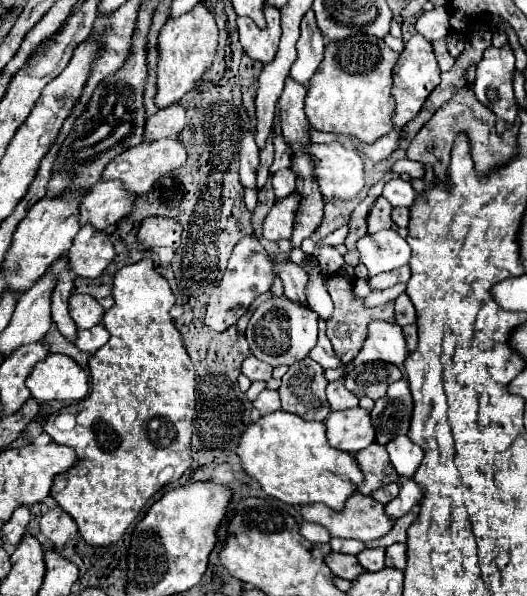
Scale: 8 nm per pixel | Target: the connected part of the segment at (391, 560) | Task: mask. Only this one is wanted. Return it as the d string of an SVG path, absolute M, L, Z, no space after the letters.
M395 543L391 547L385 549L385 567L397 567L397 569L405 569L405 551L407 551L407 545L405 543Z

